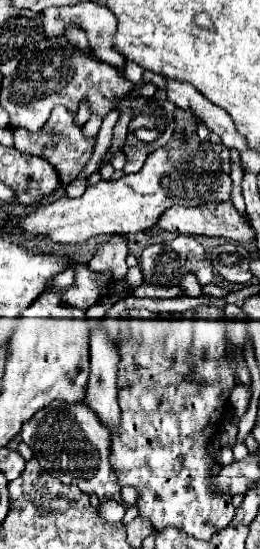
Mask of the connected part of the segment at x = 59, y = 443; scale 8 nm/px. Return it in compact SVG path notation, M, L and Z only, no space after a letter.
M60 404L60 414L42 414L42 412L48 412L48 408L38 410L34 418L22 424L22 440L32 448L40 466L48 474L54 474L56 478L66 480L66 484L76 484L84 494L96 494L100 502L106 502L106 500L122 502L122 494L120 494L122 486L110 466L110 430L106 430L106 426L98 422L96 414L84 404Z

